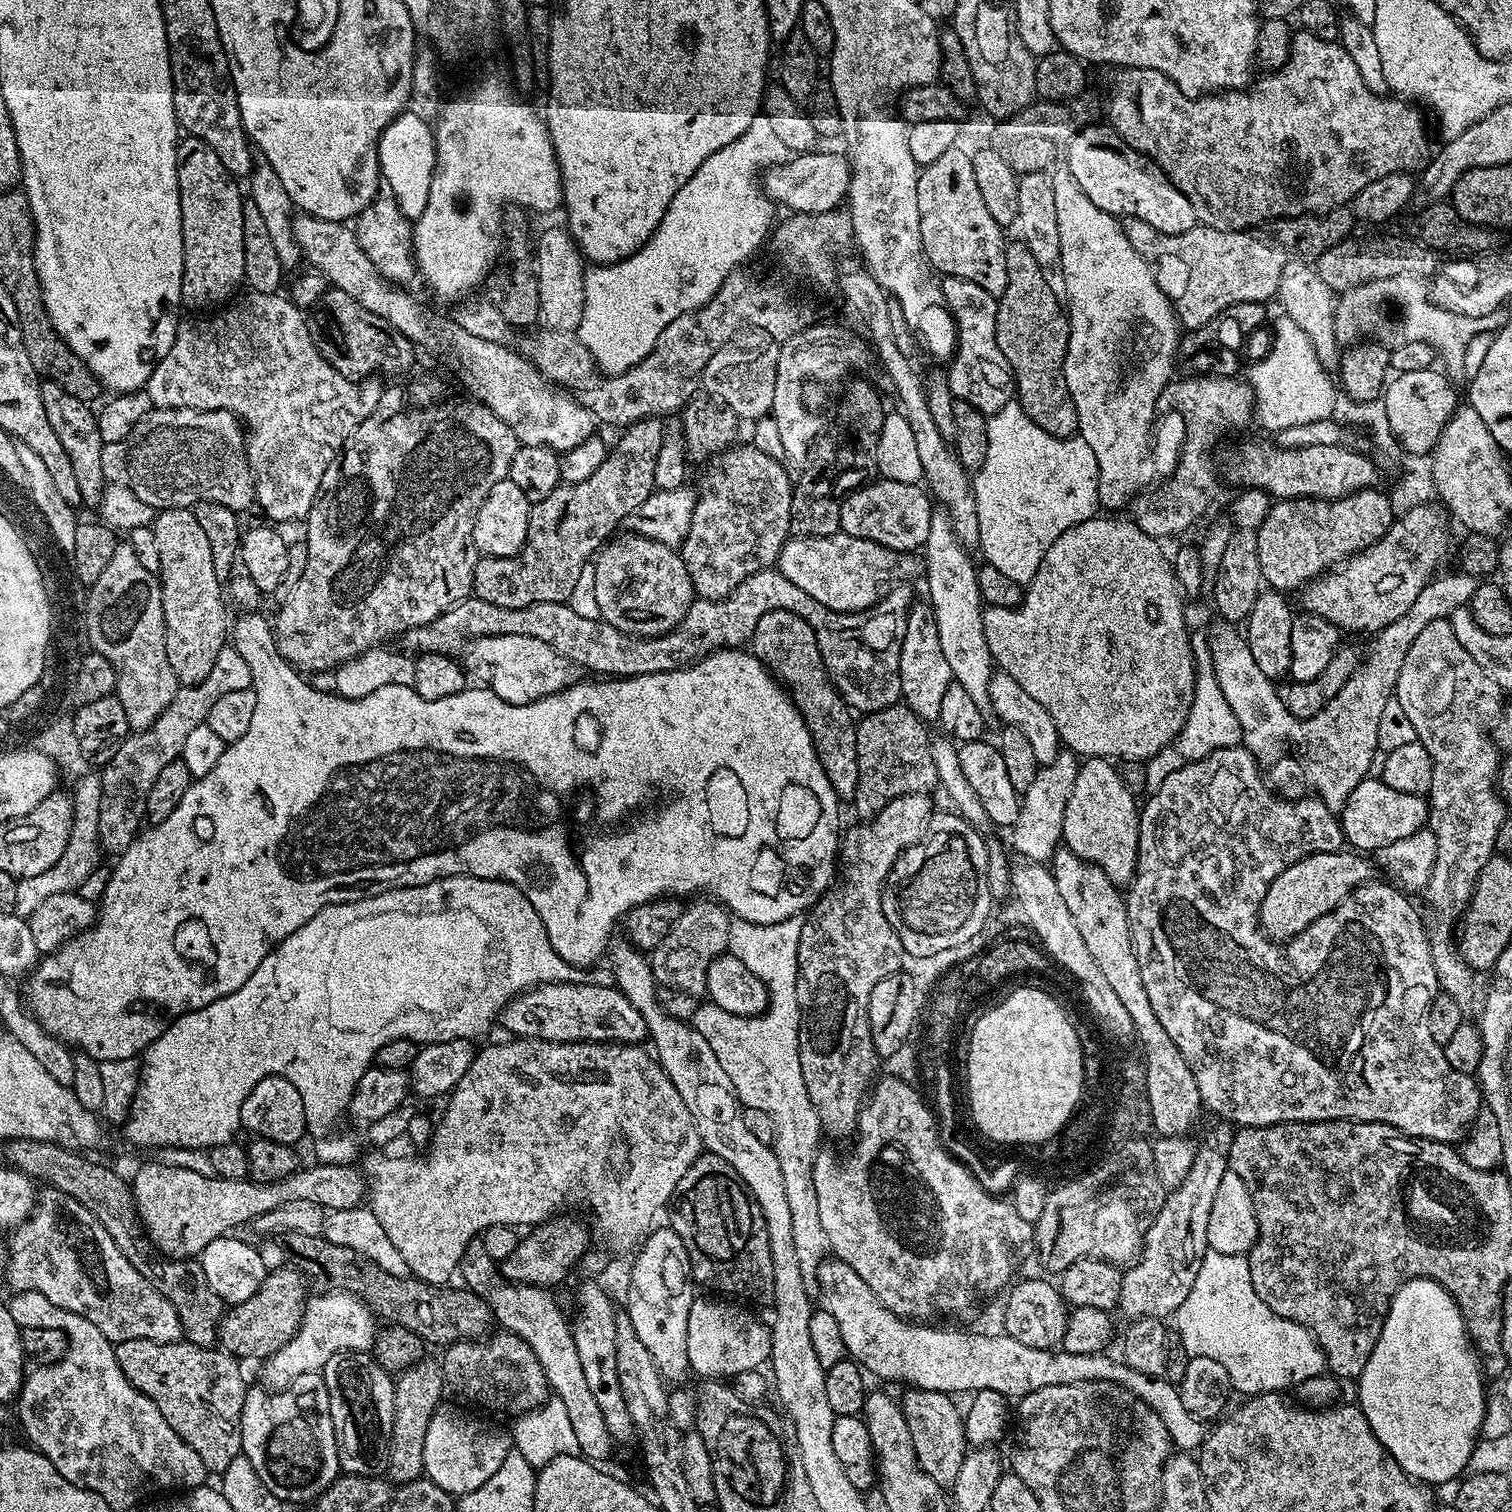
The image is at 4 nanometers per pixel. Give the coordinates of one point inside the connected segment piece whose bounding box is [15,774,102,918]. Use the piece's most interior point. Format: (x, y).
(83, 852)

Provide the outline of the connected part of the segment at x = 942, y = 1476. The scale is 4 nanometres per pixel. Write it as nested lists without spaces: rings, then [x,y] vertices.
[[[909,1387],[908,1392],[902,1399],[906,1426],[910,1426],[910,1438],[914,1438],[914,1450],[916,1451],[916,1464],[930,1478],[934,1478],[941,1486],[952,1486],[958,1478],[958,1470],[962,1466],[965,1455],[960,1452],[960,1429],[964,1427],[964,1416],[961,1409],[956,1409],[956,1404],[951,1395],[946,1392],[934,1390],[922,1390],[921,1388]]]

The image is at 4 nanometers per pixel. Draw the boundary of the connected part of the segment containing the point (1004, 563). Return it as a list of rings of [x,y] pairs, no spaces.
[[[1019,402],[1002,406],[1002,410],[991,413],[987,417],[987,422],[988,445],[986,446],[986,462],[982,462],[982,470],[975,472],[972,480],[974,502],[977,503],[978,530],[980,531],[978,548],[984,551],[983,559],[987,563],[992,564],[994,570],[1002,570],[1002,574],[1006,574],[1006,578],[1014,578],[1014,582],[1018,582],[1021,586],[1027,586],[1036,577],[1038,566],[1046,559],[1050,546],[1054,546],[1054,542],[1058,542],[1058,538],[1062,538],[1062,534],[1066,534],[1066,530],[1070,530],[1070,526],[1078,526],[1097,515],[1098,505],[1100,504],[1098,464],[1094,458],[1094,450],[1090,450],[1090,446],[1086,446],[1084,440],[1079,438],[1061,438],[1046,434],[1046,430],[1042,430],[1042,426],[1038,426],[1024,413]]]

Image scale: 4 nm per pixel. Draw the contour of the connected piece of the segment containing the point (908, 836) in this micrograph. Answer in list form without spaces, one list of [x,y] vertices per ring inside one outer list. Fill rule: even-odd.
[[[919,792],[894,798],[881,812],[867,822],[856,822],[852,829],[843,833],[838,853],[838,871],[828,889],[804,916],[802,938],[798,942],[798,1006],[802,1028],[806,1038],[800,1041],[802,1078],[806,1082],[806,1094],[814,1102],[823,1131],[832,1136],[851,1137],[860,1121],[860,1109],[877,1079],[878,1057],[874,1050],[872,1031],[868,1021],[870,990],[882,982],[882,978],[895,976],[901,971],[900,963],[906,953],[894,926],[882,910],[884,884],[900,853],[924,837],[928,822],[934,815],[931,795]]]

